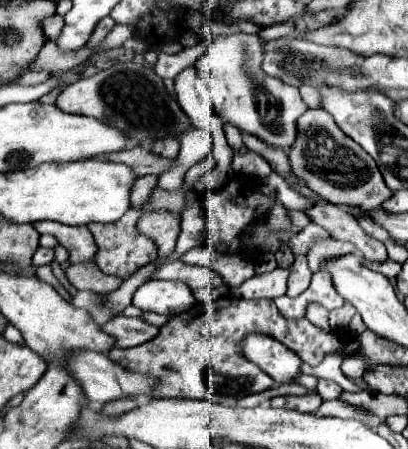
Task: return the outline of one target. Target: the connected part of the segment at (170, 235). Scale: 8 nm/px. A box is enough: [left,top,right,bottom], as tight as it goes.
[137,212,179,260]

